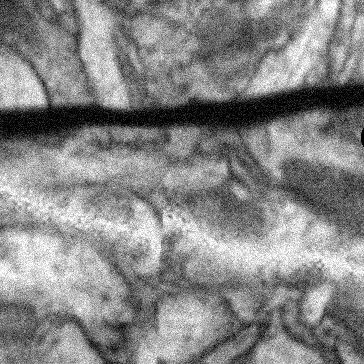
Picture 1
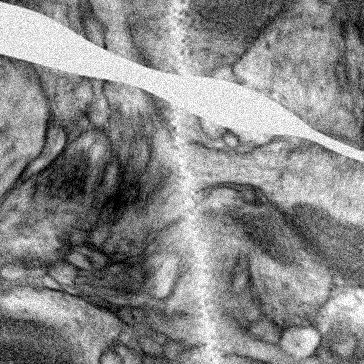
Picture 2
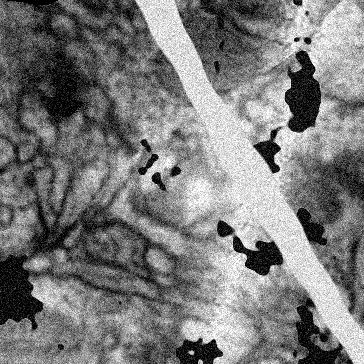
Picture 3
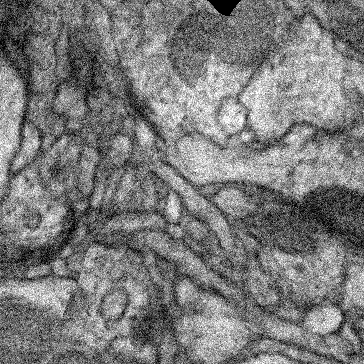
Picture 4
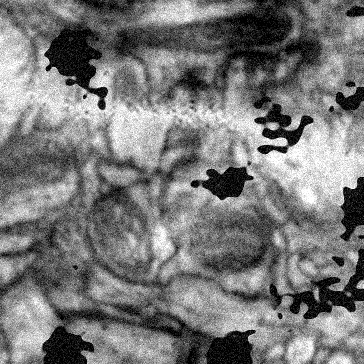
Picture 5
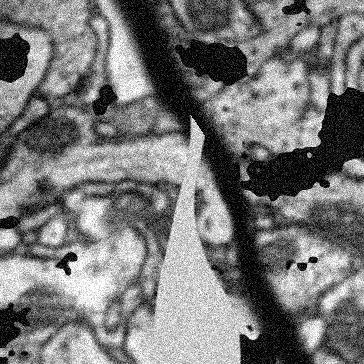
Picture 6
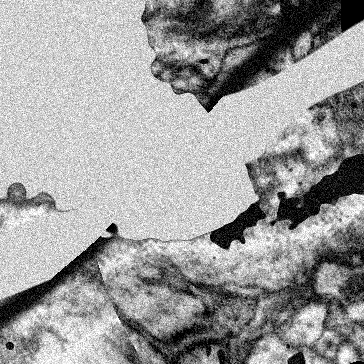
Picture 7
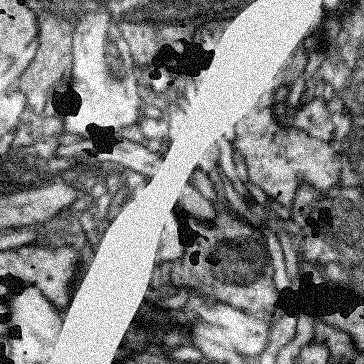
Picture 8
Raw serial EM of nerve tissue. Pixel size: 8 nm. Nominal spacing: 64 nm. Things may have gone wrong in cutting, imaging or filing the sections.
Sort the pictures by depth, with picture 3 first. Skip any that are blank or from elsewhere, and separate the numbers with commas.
3, 4, 2, 6, 1, 7, 8, 5

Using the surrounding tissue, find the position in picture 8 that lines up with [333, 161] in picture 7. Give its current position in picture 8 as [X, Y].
[340, 178]

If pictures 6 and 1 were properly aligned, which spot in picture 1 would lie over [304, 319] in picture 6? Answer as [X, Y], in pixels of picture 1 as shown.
[316, 283]

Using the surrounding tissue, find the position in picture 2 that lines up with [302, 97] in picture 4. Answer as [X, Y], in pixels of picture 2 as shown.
[295, 82]

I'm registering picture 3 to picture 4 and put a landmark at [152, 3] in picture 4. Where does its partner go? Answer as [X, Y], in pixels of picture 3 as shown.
[134, 22]

